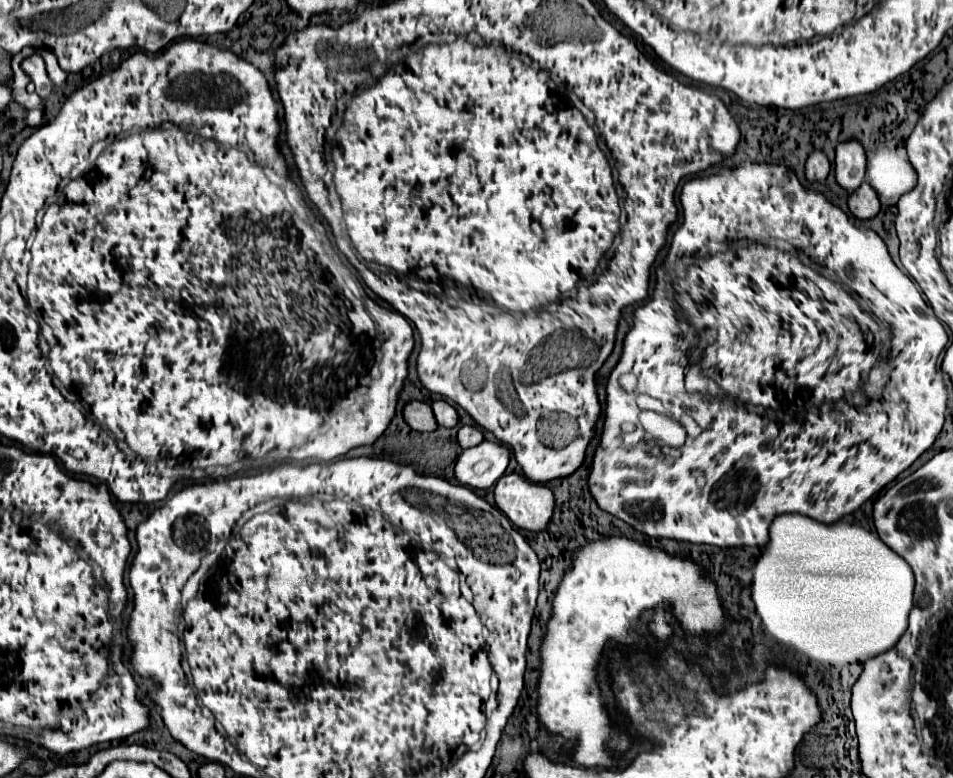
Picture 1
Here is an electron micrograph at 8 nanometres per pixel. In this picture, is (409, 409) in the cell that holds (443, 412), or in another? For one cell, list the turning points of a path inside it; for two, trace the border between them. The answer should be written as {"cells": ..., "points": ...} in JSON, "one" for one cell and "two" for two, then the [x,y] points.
{"cells":"two","points":[[430,405],[431,411],[434,413],[434,418],[436,419],[436,422],[438,423],[438,426],[440,428]]}

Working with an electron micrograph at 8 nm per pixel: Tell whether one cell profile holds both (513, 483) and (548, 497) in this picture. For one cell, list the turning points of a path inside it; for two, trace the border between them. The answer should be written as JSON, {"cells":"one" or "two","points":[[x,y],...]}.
{"cells":"one","points":[[528,493]]}

